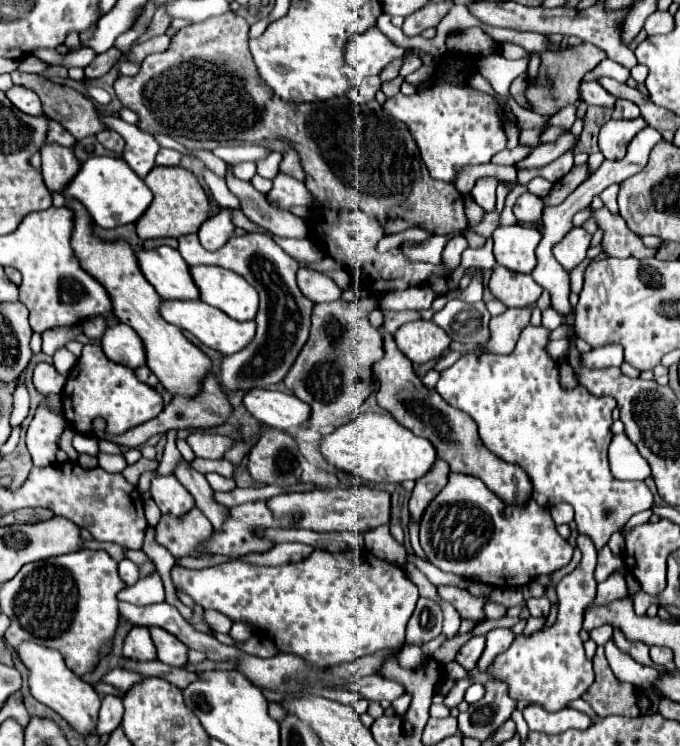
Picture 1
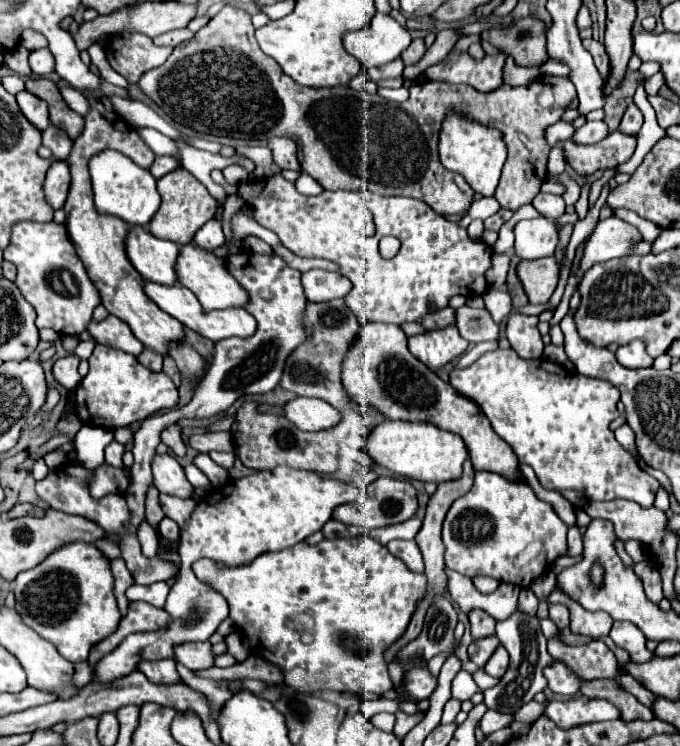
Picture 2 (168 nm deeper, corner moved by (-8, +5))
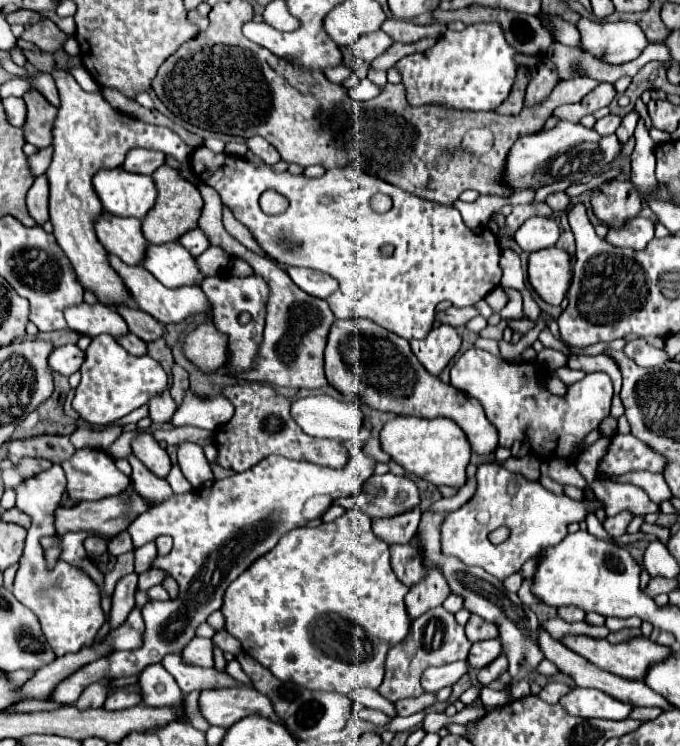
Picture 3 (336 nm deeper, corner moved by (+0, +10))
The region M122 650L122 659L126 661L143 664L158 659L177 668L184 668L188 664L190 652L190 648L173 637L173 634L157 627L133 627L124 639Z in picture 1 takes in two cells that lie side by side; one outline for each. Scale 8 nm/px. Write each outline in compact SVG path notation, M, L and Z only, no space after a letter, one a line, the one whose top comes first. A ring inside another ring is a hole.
M133 627L124 639L122 650L122 659L126 661L143 664L157 660L157 650L151 641L149 629L145 627Z
M157 627L149 629L149 633L157 650L158 660L177 668L184 668L188 664L190 648L173 637L173 634Z

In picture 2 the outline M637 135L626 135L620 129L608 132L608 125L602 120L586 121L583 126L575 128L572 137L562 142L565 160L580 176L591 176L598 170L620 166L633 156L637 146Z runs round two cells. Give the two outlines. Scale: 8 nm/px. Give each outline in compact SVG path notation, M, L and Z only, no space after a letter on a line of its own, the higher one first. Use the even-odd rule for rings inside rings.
M602 120L586 121L583 126L575 128L571 140L577 145L590 145L602 141L608 136L608 125Z
M620 129L608 132L604 140L590 145L577 145L566 139L561 146L565 160L580 176L591 176L598 170L620 166L633 156L637 146L637 135L626 135Z

